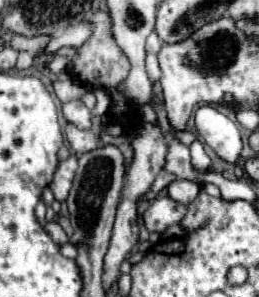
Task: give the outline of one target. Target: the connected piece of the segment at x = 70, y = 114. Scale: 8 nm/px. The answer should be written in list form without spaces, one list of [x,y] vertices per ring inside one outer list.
[[[81,101],[65,103],[61,113],[63,113],[63,119],[67,123],[73,123],[79,129],[89,129],[91,127],[91,111]]]

